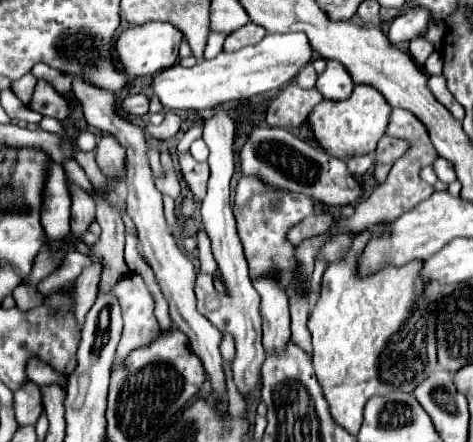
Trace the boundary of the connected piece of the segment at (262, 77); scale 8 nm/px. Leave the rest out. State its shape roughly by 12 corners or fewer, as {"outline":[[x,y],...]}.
{"outline":[[305,33],[265,35],[153,79],[173,111],[289,85],[313,61]]}

